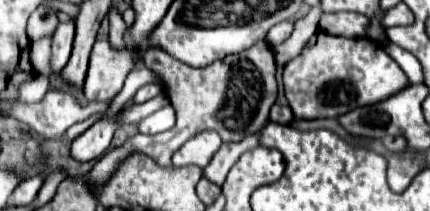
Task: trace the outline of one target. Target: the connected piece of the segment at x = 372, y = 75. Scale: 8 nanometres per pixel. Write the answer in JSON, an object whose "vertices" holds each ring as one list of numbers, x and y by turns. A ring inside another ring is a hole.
{"vertices":[[317,31,303,49,303,53,285,65,283,85,289,107,297,119,319,119,319,117,339,117,355,107,387,99,387,95,393,95,403,87,407,87,409,79,381,47,373,47,371,39,347,39]]}

